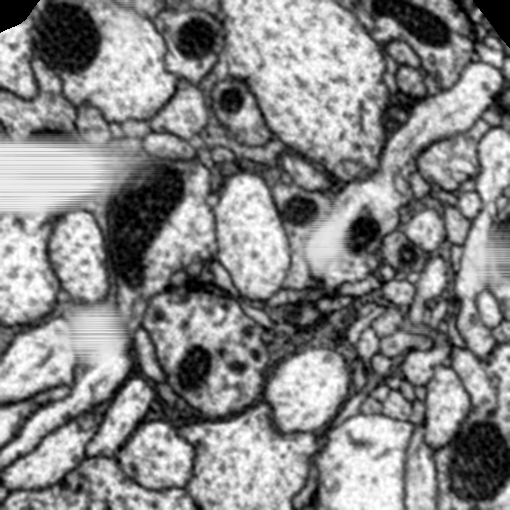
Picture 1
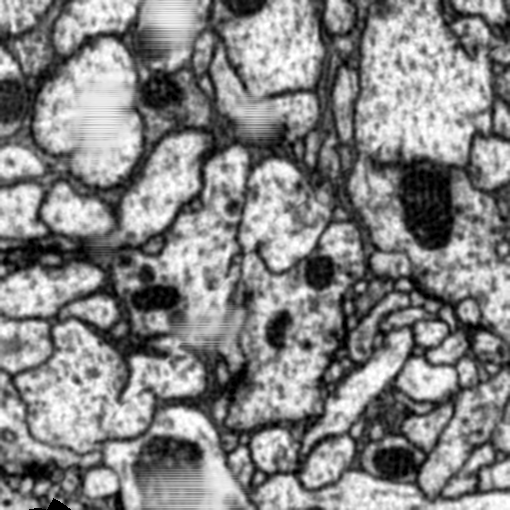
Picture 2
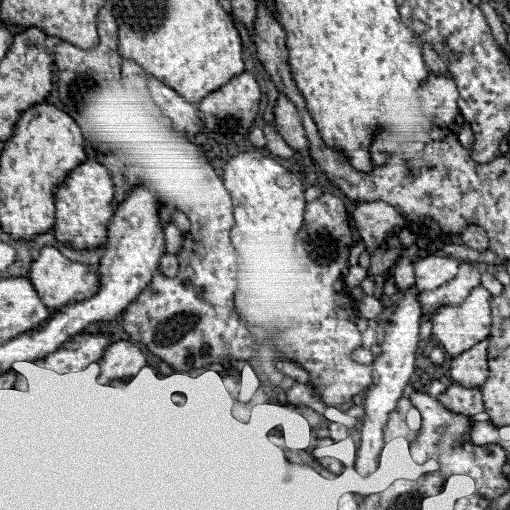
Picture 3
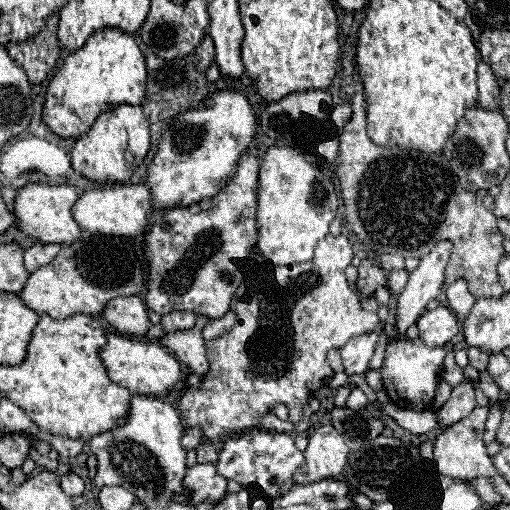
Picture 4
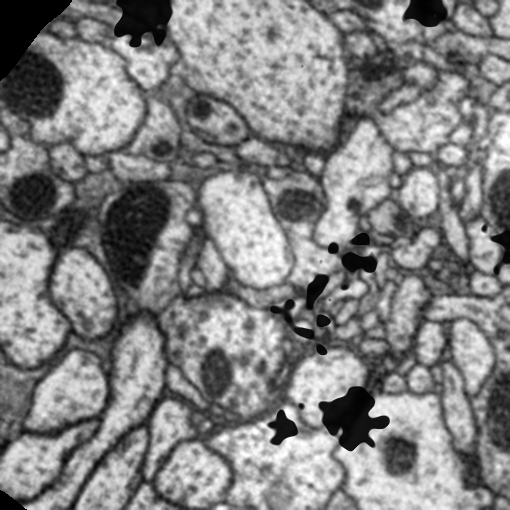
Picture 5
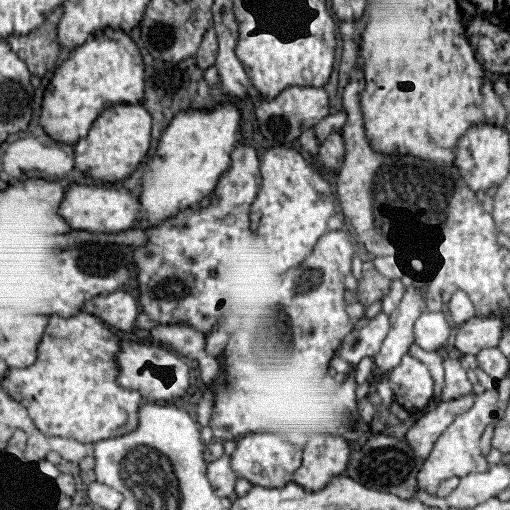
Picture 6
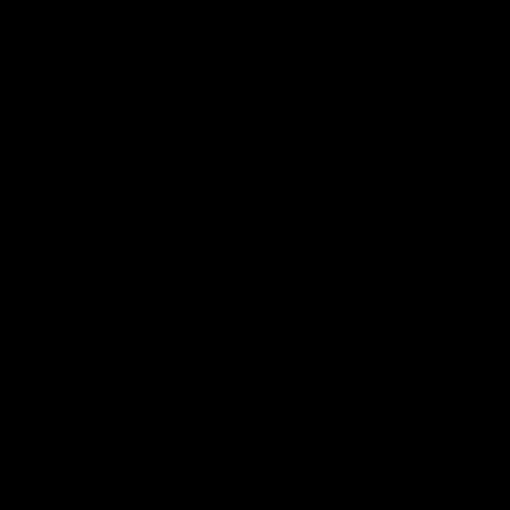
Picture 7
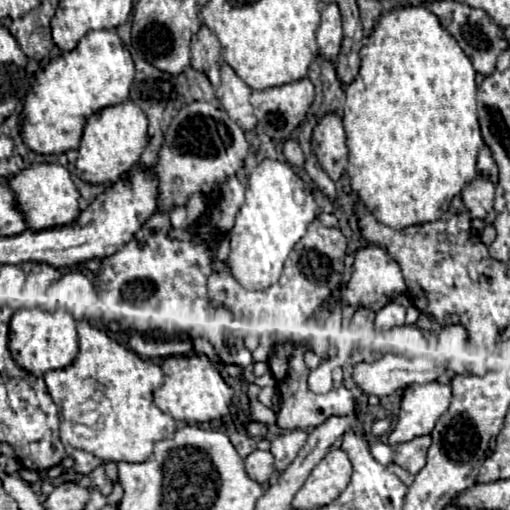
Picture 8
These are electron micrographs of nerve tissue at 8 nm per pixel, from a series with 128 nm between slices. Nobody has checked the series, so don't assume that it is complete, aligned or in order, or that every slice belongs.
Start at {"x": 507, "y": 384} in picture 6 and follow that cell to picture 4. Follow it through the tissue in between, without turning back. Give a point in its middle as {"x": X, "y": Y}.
{"x": 497, "y": 409}

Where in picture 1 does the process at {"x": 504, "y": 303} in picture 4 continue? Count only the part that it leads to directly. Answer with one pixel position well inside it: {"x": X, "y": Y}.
{"x": 401, "y": 293}

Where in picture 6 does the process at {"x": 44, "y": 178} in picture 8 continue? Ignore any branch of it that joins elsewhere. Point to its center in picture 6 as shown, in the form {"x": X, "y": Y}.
{"x": 101, "y": 210}

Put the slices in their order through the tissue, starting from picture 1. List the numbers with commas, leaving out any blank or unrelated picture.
1, 5, 8, 3, 2, 6, 4

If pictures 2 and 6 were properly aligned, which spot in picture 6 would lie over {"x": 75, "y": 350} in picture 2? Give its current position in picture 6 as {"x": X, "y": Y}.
{"x": 82, "y": 344}

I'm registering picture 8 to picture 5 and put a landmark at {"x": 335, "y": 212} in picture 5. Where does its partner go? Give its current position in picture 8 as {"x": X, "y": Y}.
{"x": 330, "y": 290}

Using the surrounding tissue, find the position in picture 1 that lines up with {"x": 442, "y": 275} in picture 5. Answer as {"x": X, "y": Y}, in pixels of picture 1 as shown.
{"x": 434, "y": 313}

